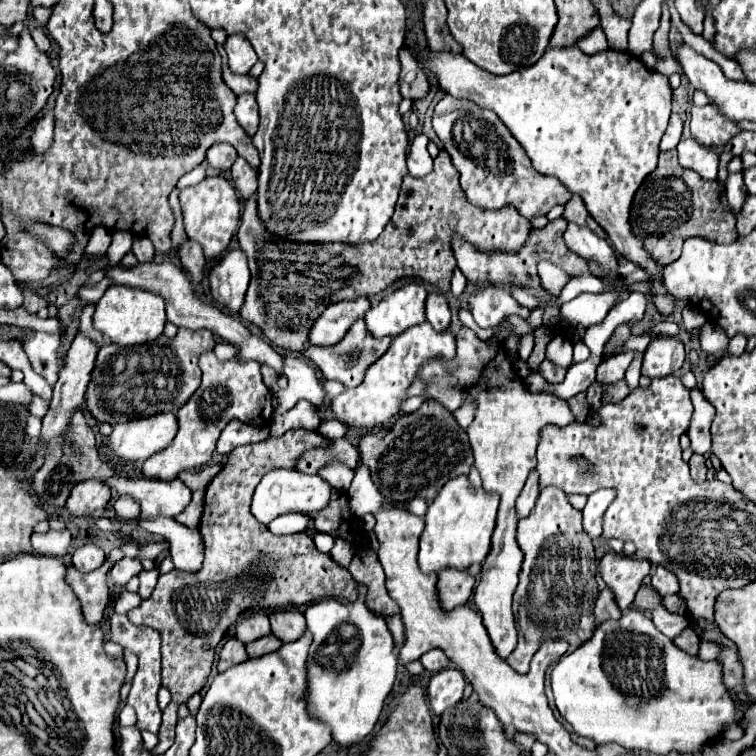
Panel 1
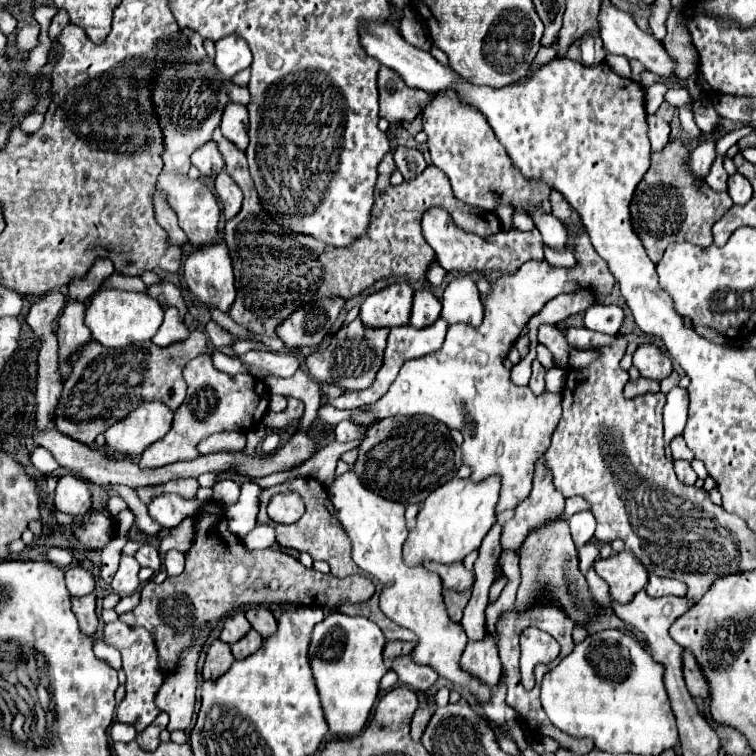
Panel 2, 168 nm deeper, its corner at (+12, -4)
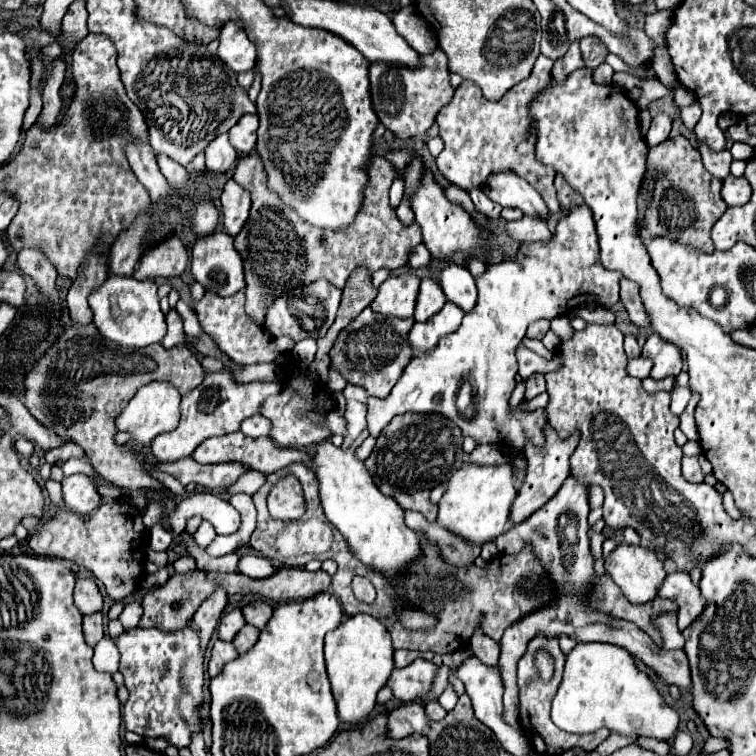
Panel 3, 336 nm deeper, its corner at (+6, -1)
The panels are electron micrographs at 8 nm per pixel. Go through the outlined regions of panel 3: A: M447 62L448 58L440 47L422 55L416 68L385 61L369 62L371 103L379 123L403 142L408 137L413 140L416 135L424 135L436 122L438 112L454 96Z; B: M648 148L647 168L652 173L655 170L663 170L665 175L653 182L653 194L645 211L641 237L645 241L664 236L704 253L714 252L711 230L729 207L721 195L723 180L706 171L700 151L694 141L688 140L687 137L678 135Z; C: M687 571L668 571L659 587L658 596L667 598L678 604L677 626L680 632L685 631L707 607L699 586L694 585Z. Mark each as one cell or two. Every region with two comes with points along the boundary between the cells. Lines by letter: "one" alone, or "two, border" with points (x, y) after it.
A: one
B: one
C: one

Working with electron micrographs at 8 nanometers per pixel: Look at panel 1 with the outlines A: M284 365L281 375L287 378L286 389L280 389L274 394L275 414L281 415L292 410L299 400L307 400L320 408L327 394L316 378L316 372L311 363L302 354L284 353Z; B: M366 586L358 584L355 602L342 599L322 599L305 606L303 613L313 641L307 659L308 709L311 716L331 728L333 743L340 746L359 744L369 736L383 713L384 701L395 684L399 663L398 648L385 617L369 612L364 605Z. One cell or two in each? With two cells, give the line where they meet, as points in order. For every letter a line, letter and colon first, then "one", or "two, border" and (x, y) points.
A: one
B: one

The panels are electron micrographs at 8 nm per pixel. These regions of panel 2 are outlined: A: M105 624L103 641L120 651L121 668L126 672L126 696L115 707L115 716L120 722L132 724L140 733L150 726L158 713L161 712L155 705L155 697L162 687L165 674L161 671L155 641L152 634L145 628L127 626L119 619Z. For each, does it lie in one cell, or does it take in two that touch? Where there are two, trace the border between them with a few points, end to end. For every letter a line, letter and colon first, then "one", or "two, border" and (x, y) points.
A: one

